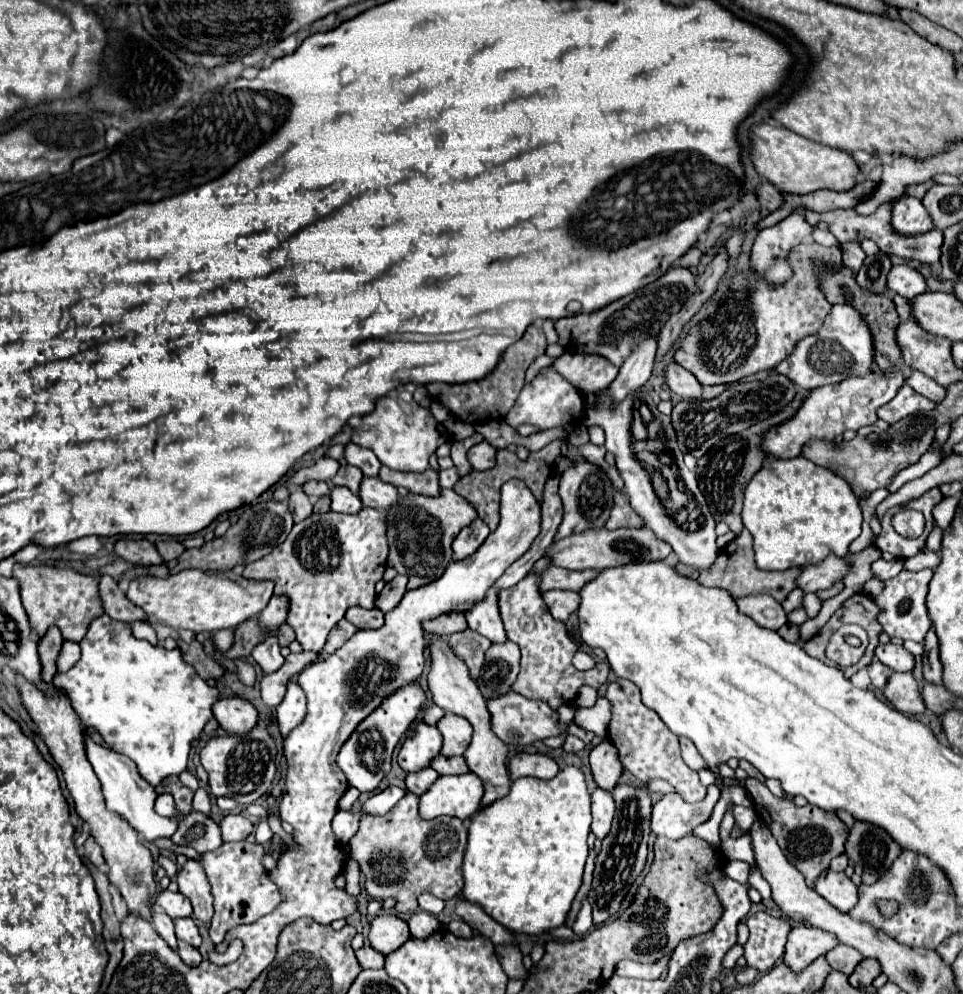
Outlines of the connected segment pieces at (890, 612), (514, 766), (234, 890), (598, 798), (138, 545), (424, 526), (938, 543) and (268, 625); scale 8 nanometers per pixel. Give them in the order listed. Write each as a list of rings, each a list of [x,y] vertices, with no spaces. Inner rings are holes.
[[[924,569],[918,573],[900,571],[894,579],[884,581],[884,589],[880,595],[874,597],[874,603],[880,607],[878,623],[890,637],[916,639],[916,641],[924,639],[926,631],[930,629],[930,617],[926,611],[926,593],[928,593],[930,579],[932,579],[932,571]]]
[[[516,753],[508,761],[508,773],[510,779],[520,779],[520,777],[536,777],[536,779],[552,779],[558,773],[558,765],[552,757],[548,755],[528,755],[528,753]]]
[[[250,841],[224,843],[216,851],[202,855],[200,863],[208,875],[214,895],[214,917],[210,923],[210,939],[216,945],[224,941],[228,929],[242,923],[254,923],[262,915],[268,915],[278,907],[280,893],[278,887],[270,881],[268,871],[262,867],[260,863],[262,857],[264,857],[264,847]]]
[[[594,789],[592,793],[592,827],[590,831],[594,833],[596,839],[604,839],[610,831],[612,817],[614,817],[614,799],[610,791],[604,789]]]
[[[120,539],[114,545],[114,553],[122,557],[128,563],[138,563],[138,565],[162,565],[162,557],[156,551],[156,547],[142,539],[142,541],[126,541]]]
[[[442,489],[438,497],[406,495],[400,497],[394,507],[386,513],[386,535],[388,535],[388,567],[408,577],[408,589],[418,589],[442,577],[450,563],[450,545],[462,527],[474,521],[476,509],[466,503],[454,489]]]
[[[934,527],[934,531],[928,535],[928,543],[926,543],[926,549],[930,551],[940,551],[942,547],[942,529],[940,527]]]
[[[274,595],[258,619],[266,631],[276,631],[276,627],[280,627],[286,621],[286,615],[288,599],[284,595]]]

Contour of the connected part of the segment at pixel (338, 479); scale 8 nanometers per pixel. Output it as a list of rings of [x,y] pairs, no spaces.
[[[344,465],[338,469],[338,473],[334,475],[332,479],[332,485],[344,485],[348,487],[352,493],[358,493],[358,487],[360,487],[360,481],[362,481],[362,471],[358,467],[352,467],[352,465]]]

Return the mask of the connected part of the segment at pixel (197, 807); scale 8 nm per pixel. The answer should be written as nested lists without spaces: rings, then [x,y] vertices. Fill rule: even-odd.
[[[198,789],[196,795],[194,795],[194,801],[192,801],[192,809],[194,811],[200,811],[204,815],[210,815],[210,795],[206,789]]]

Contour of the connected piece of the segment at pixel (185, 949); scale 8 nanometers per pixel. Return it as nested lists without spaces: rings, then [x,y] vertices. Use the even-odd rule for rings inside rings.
[[[178,941],[178,955],[180,955],[180,959],[182,959],[186,965],[190,965],[190,967],[200,965],[200,961],[202,961],[200,951],[194,949],[194,947],[190,947],[188,943],[182,943],[182,941]]]

